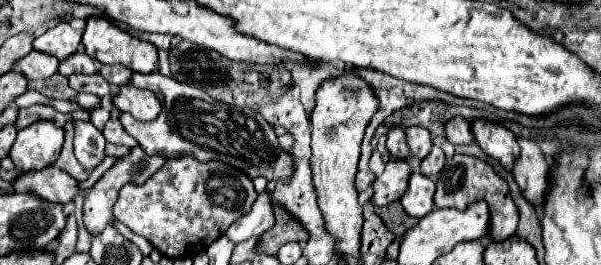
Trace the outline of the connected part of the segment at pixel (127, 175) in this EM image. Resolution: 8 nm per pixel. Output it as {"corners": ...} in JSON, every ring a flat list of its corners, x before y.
{"corners":[[140,146,132,148,126,156,118,158,118,162,108,172,104,172,104,176,86,194,86,202,84,202,84,224,86,224,86,228,92,234,98,234,98,230,102,230,102,226,108,226,110,218,112,218,112,206,114,206,114,202,118,198,120,188,124,184,144,184,154,174,154,170,162,168,164,162,166,162,166,158,162,158,162,156,150,156]]}

